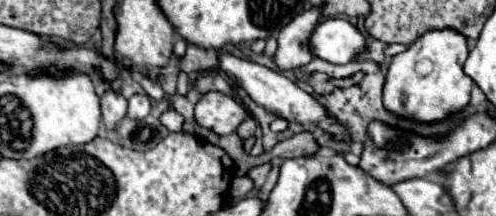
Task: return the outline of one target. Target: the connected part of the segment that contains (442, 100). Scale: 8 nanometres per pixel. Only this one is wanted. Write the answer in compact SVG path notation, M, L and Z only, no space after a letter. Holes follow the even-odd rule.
M454 28L428 30L418 36L404 52L396 54L388 66L384 82L384 106L390 112L400 112L404 118L416 118L422 122L442 120L444 116L462 110L470 102L472 78L462 70L468 56L468 38ZM430 60L432 68L428 74L420 74L416 64Z

